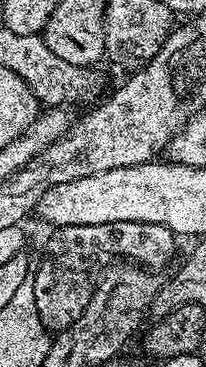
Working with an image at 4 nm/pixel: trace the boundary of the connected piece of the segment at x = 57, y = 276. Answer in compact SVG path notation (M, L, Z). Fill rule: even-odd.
M94 223L93 225L62 225L51 230L44 254L40 257L40 270L31 278L34 283L34 303L38 307L40 322L49 331L72 328L86 311L102 274L117 259L143 263L149 270L160 268L176 253L177 234L162 223Z

